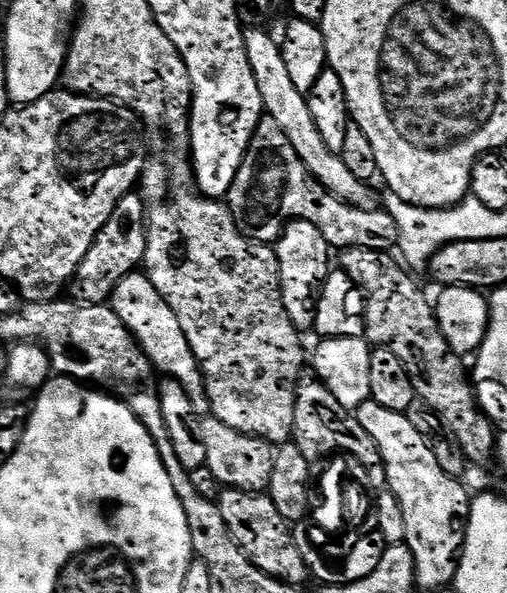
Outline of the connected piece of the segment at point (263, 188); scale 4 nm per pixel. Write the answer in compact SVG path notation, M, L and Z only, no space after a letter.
M269 115L260 120L258 129L255 130L248 153L242 161L242 169L238 169L238 177L234 177L234 185L227 193L226 202L245 235L256 240L257 243L275 244L288 223L294 219L304 219L317 224L323 235L327 237L329 246L334 249L338 247L337 250L340 251L347 250L349 247L361 247L391 252L400 241L396 216L391 210L367 211L369 209L367 206L350 204L345 199L338 198L332 191L328 191L298 156L298 151L294 149L280 123Z

